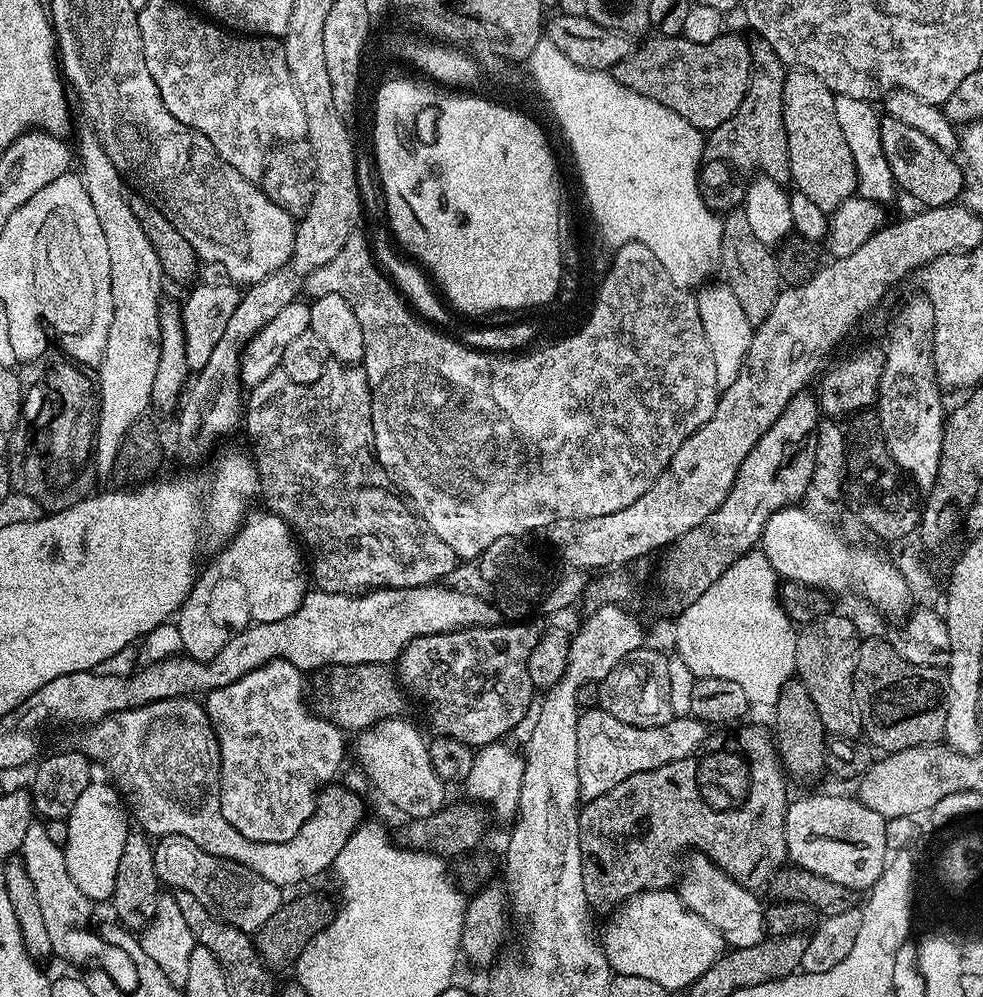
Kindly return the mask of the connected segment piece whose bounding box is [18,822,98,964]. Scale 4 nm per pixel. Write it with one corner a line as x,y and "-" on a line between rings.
34,822
26,830
26,838
22,838
18,856
23,860
26,874
30,874
30,882
34,882
34,890
38,893
38,903
42,909
42,915
46,917
46,934
50,934
53,953
57,957
60,955
62,959
69,960
72,964
80,964
83,960
90,959
92,943
97,943
98,936
95,931
87,932
84,927
87,926
88,919
92,916
94,904
93,901
86,898
86,894
82,894
82,890
78,890
78,886
74,886
74,878
70,878
70,874
66,870
63,848
54,846
54,841
46,835
43,823

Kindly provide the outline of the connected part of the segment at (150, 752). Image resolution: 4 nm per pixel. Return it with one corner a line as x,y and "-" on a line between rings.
172,696
169,700
155,700
152,704
142,704
125,708
123,712
115,712
104,720
97,720
87,729
81,738
79,747
89,761
104,764
113,777
124,780
126,787
132,791
130,812
141,829
149,837
181,836
190,838
194,846
202,846
210,854
219,856
222,860
230,860
234,864
241,864
254,870
266,882
274,882
281,886
300,884
311,876
316,876
326,868
331,869
336,856
346,846
356,829
365,823
364,804
352,792
344,788
328,786
316,797
314,814
294,834
292,840
281,844
259,844
250,842
234,830
226,818
222,818
220,805
220,747
216,741
216,731
208,717
207,707
200,704
196,698
188,696

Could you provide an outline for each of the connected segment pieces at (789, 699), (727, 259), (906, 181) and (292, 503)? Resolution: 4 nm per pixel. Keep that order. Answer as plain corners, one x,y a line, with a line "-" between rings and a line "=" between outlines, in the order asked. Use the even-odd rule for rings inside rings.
789,680
775,702
774,711
774,743
783,769
790,774
793,772
796,776
816,776
820,771
823,773
828,762
828,740
822,726
822,718
818,714
818,706
814,706
814,698
810,698
801,680
=
743,210
729,211
723,221
719,271
724,272
723,279
728,288
734,290
734,298
738,298
742,310
746,310
746,318
755,326
762,323
766,314
770,314
774,302
780,297
782,277
778,274
773,249
754,235
=
884,114
879,119
882,148
890,164
895,187
901,193
904,191
906,195
913,196
920,206
941,208
957,203
961,199
960,191
964,188
965,169
961,161
953,153
942,150
942,146
934,142
934,138
914,130
914,126
906,126
906,122
896,116
=
329,362
322,378
328,378
326,386
322,386
318,394
308,392
304,396
302,384
294,382
282,370
266,374
266,378
247,393
246,411
242,416
243,427
248,427
248,436
252,439
250,452
256,473
260,475
262,500
264,496
268,503
265,505
283,518
302,541
310,557
311,583
313,580
321,592
359,594
374,588
417,588
432,581
443,581
457,566
454,550
450,550
434,530
427,528
391,487
376,484
378,465
368,375
363,367
-
340,412
356,412
356,416
340,416
-
348,436
356,436
360,444
344,444

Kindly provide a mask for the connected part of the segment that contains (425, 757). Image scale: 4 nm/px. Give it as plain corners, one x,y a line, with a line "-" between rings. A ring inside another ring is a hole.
408,718
383,720
359,733
356,740
356,760
368,780
405,817
417,820
432,816
445,807
446,785
434,774
428,753
429,741
408,721

